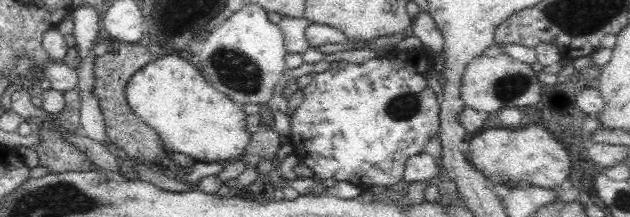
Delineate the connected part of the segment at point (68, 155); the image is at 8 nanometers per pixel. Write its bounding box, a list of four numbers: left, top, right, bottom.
[36,128,96,174]

